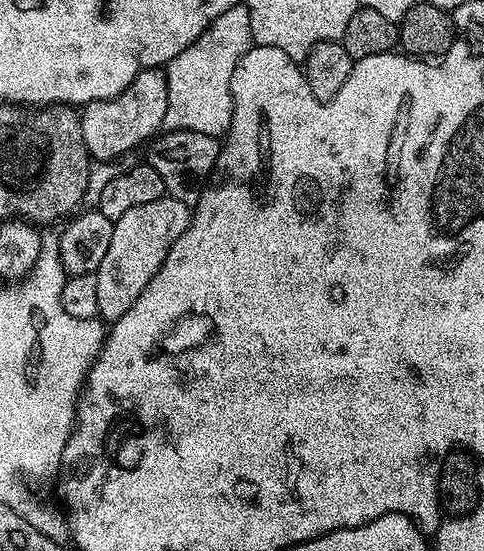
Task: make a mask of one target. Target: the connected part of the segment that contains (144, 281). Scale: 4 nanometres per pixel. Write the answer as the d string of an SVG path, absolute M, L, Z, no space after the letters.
M163 197L148 201L148 205L136 205L136 209L128 209L124 217L114 220L112 242L108 244L104 261L100 261L100 269L96 272L96 298L100 301L98 314L103 320L119 319L132 309L136 297L148 289L148 281L152 281L164 265L164 257L168 257L172 245L176 245L178 238L188 229L191 218L192 211L187 203Z

